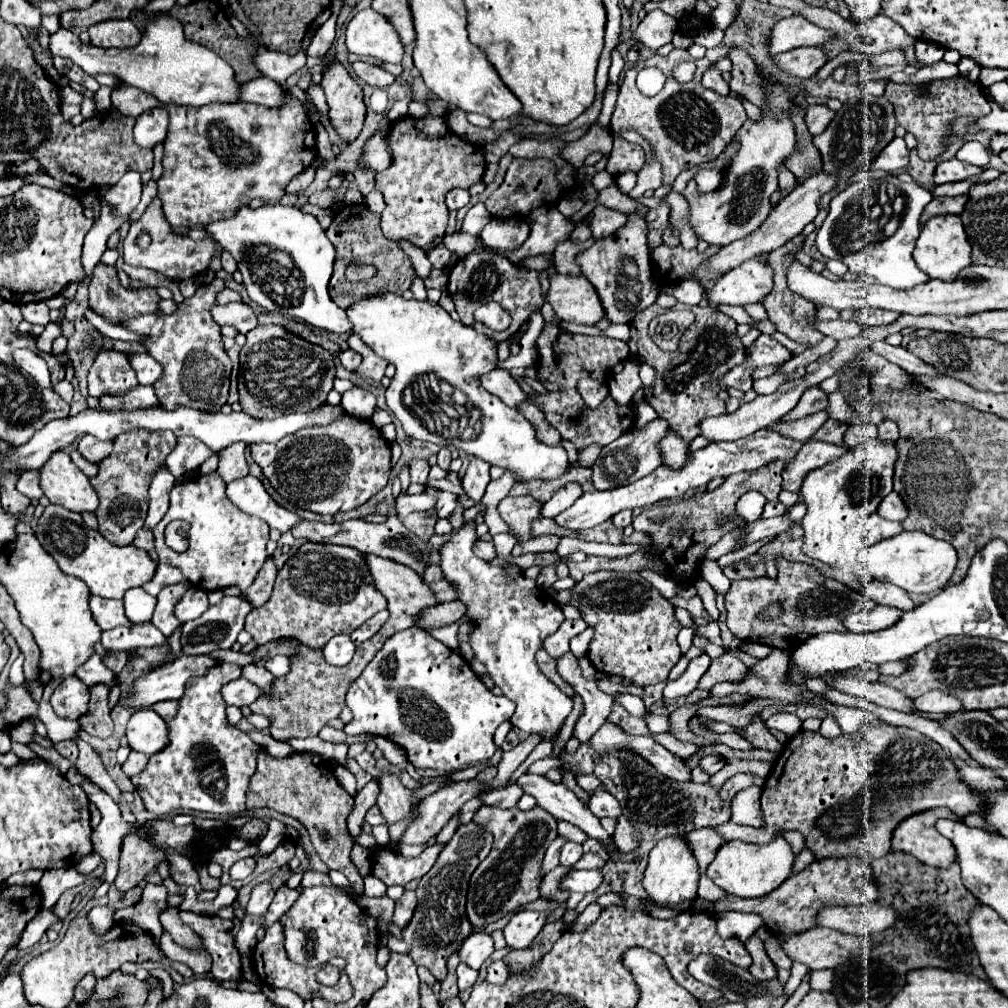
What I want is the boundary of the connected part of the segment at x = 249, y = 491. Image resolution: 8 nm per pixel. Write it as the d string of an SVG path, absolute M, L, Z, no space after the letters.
M251 474L245 478L229 482L227 484L227 496L243 512L263 518L269 524L269 528L277 528L279 532L289 532L295 524L299 524L299 520L303 520L297 514L279 506L267 494L263 482Z

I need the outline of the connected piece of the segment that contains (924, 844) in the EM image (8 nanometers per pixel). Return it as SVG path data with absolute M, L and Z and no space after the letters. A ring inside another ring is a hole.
M949 808L919 812L897 826L897 830L893 832L891 846L895 850L915 856L917 860L933 868L949 868L951 862L957 860L957 856L955 856L955 846L951 844L951 840L947 840L935 830L935 822L939 818L951 818L951 820L963 822L963 818L953 816Z

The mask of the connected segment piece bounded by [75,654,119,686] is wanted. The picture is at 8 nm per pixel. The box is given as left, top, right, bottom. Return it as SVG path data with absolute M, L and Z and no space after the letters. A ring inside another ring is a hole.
M91 654L91 658L79 666L79 672L75 672L75 676L85 682L87 686L91 684L99 684L99 682L107 682L111 686L117 686L119 682L115 680L113 672L109 668L105 668L105 664L101 662L99 654Z

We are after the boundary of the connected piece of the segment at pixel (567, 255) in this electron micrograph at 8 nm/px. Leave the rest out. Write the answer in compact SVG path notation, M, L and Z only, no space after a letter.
M571 238L559 242L557 248L555 248L555 268L557 268L557 272L561 272L561 274L581 274L581 268L575 262L575 258L583 250L591 248L593 242L595 242L593 238L589 238L587 242L573 242Z

